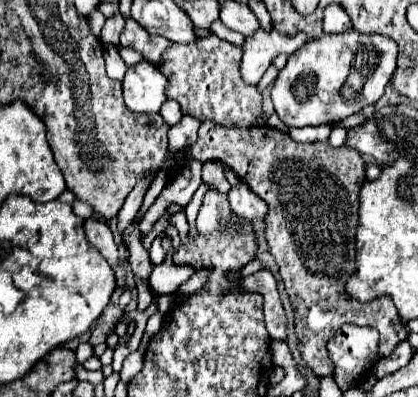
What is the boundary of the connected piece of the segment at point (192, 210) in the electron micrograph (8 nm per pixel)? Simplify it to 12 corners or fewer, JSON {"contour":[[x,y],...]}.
{"contour":[[202,183],[184,212],[192,236],[198,235],[196,217],[210,186]]}

